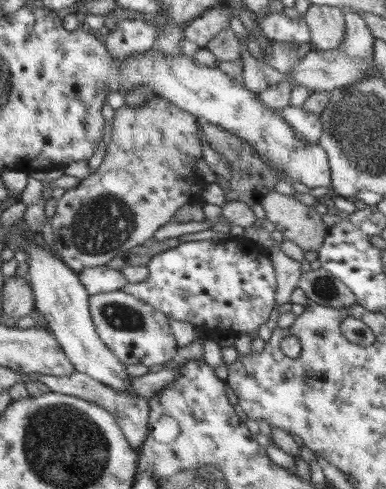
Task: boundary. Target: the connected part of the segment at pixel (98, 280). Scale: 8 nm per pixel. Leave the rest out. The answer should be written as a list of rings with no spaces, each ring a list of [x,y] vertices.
[[[105,265],[85,268],[78,274],[78,278],[89,295],[117,291],[127,284],[120,270]]]

